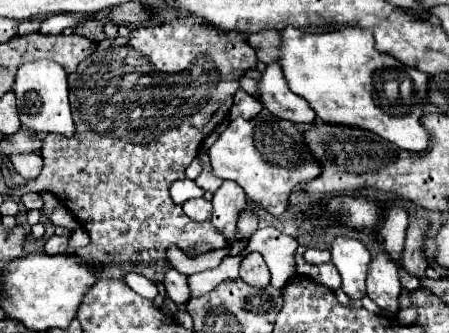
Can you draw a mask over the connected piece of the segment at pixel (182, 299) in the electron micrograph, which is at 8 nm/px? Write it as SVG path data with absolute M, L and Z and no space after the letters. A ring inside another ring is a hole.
M169 269L163 285L167 289L167 297L175 305L185 305L191 299L191 289L189 289L189 283L187 283L187 275L183 275L183 273L179 273L175 269Z

